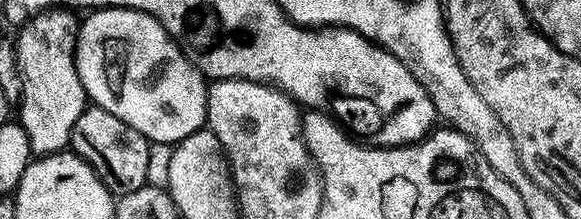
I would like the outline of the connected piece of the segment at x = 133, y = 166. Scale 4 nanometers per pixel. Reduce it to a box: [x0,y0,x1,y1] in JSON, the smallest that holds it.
[70,106,150,196]

